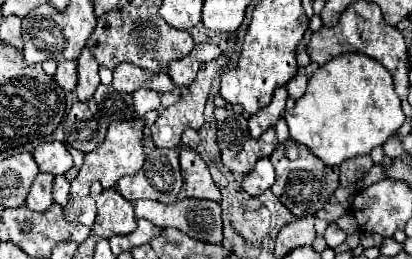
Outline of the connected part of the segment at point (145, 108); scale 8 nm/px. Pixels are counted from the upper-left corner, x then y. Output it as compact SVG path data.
M142 88L142 90L136 90L132 96L134 96L134 110L136 110L138 116L144 116L150 110L156 110L156 112L162 110L160 94L154 92L154 90Z

